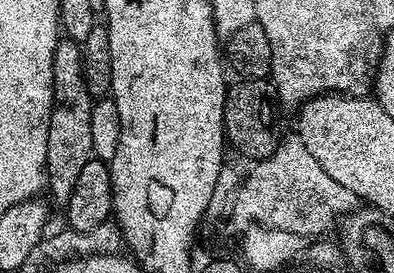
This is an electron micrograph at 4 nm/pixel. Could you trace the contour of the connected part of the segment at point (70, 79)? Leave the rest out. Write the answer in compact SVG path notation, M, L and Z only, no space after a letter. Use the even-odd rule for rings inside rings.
M61 37L54 48L54 80L52 81L52 111L50 132L46 132L45 183L53 205L65 207L74 190L82 167L93 158L90 116L94 99L82 76L82 46L70 38Z

